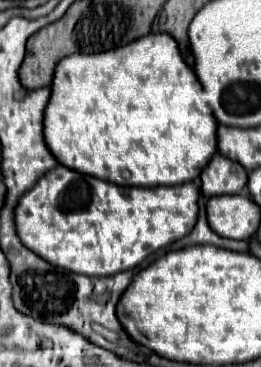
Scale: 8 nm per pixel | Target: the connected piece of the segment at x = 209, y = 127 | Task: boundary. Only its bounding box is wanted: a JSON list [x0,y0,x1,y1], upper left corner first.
[44,35,216,187]

